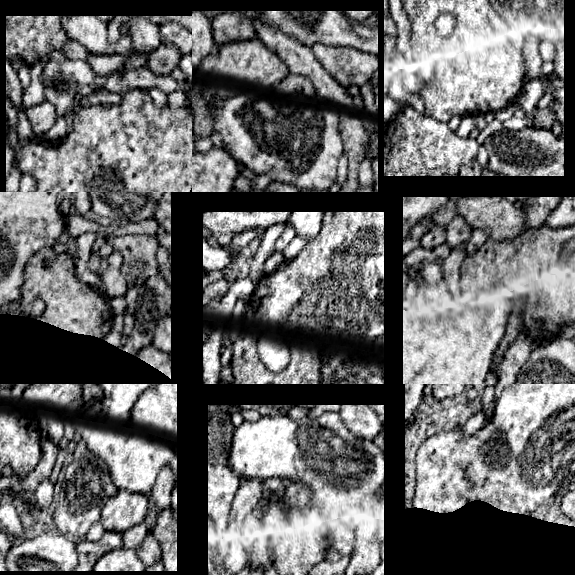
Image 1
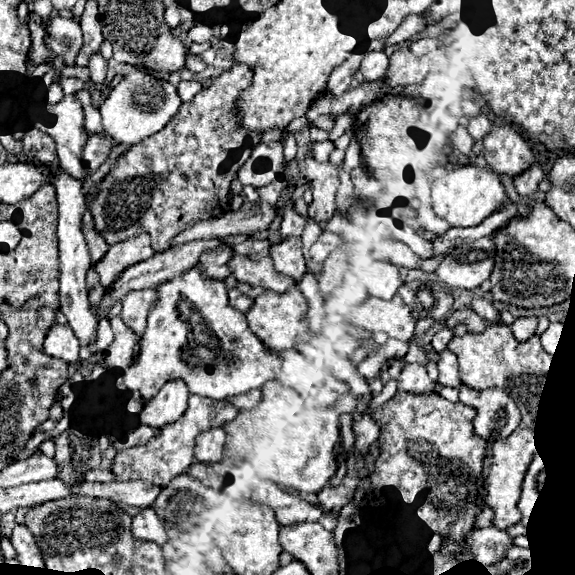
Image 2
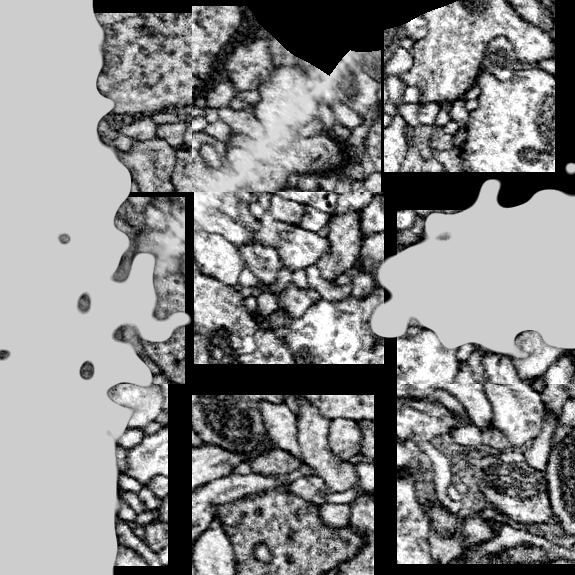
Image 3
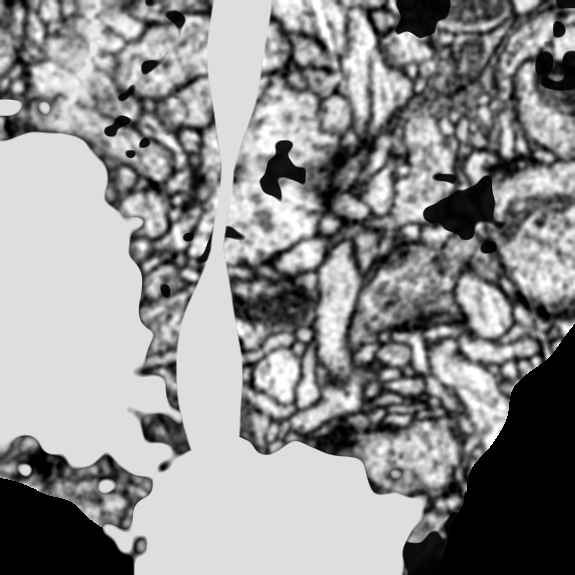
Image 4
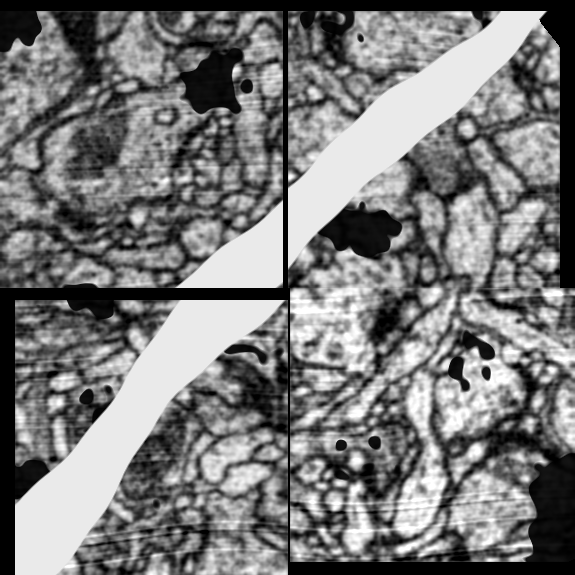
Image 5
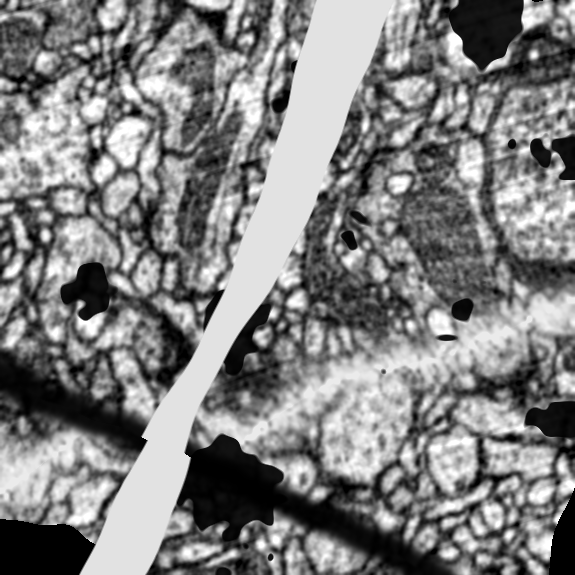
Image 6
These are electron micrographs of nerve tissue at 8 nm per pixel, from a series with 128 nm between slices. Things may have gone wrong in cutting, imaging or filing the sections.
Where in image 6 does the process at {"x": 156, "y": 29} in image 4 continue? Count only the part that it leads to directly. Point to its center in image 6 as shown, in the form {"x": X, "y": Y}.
{"x": 357, "y": 444}

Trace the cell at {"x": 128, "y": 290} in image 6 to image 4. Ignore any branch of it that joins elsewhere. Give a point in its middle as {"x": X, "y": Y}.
{"x": 337, "y": 399}

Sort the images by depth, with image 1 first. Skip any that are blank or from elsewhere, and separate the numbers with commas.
1, 2, 3, 4, 5, 6

